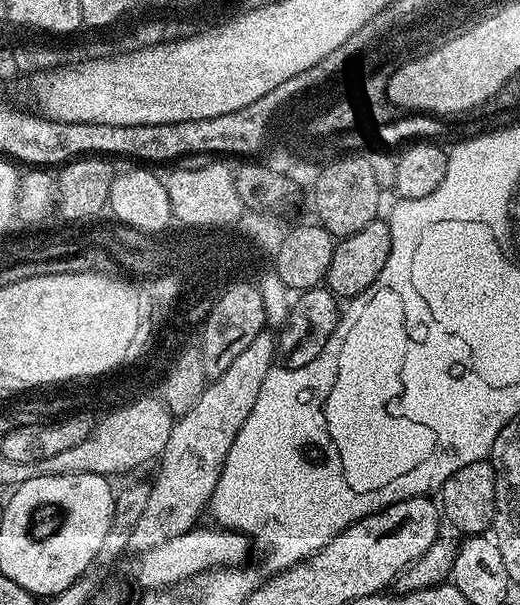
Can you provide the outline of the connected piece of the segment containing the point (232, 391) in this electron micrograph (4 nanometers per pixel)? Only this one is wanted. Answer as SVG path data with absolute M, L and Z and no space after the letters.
M269 329L260 331L256 340L252 340L236 360L232 360L228 372L207 384L200 400L196 400L196 404L192 404L192 408L173 423L168 442L156 462L158 475L150 482L151 495L144 514L132 530L130 546L135 551L164 544L195 529L197 522L194 521L210 503L228 448L232 448L232 440L236 440L240 428L244 428L244 420L248 420L248 412L252 412L256 405L264 376L268 376L270 367L275 365L276 338L270 333Z

